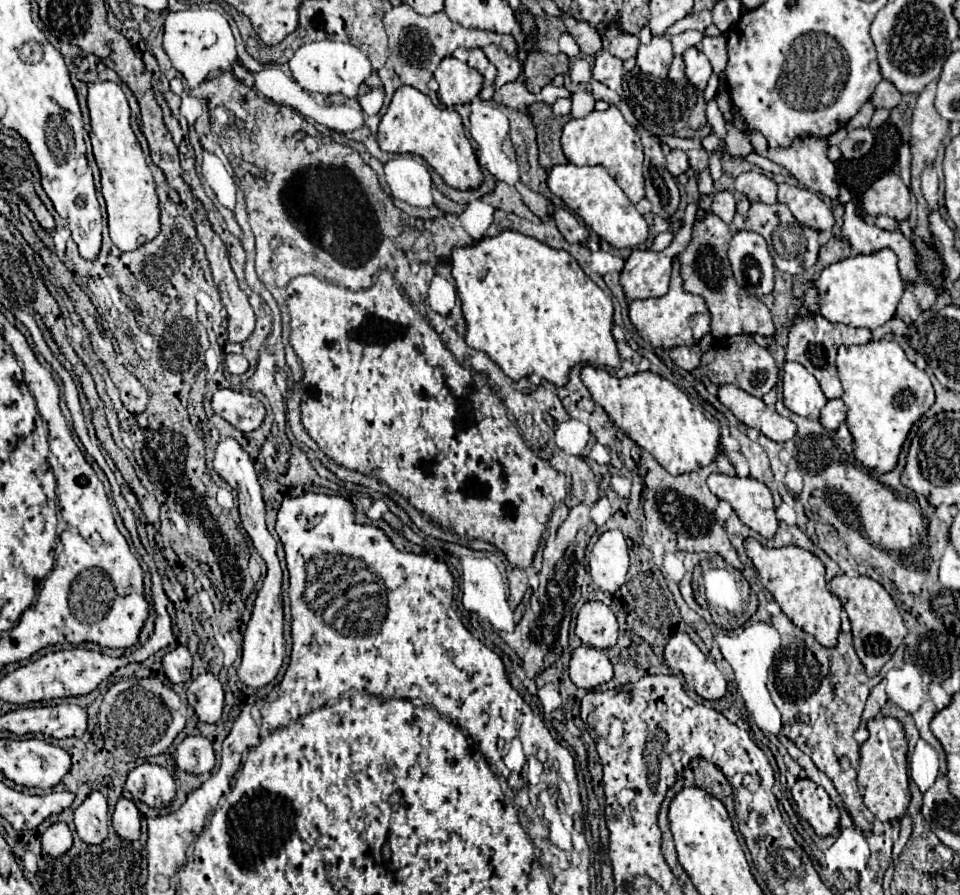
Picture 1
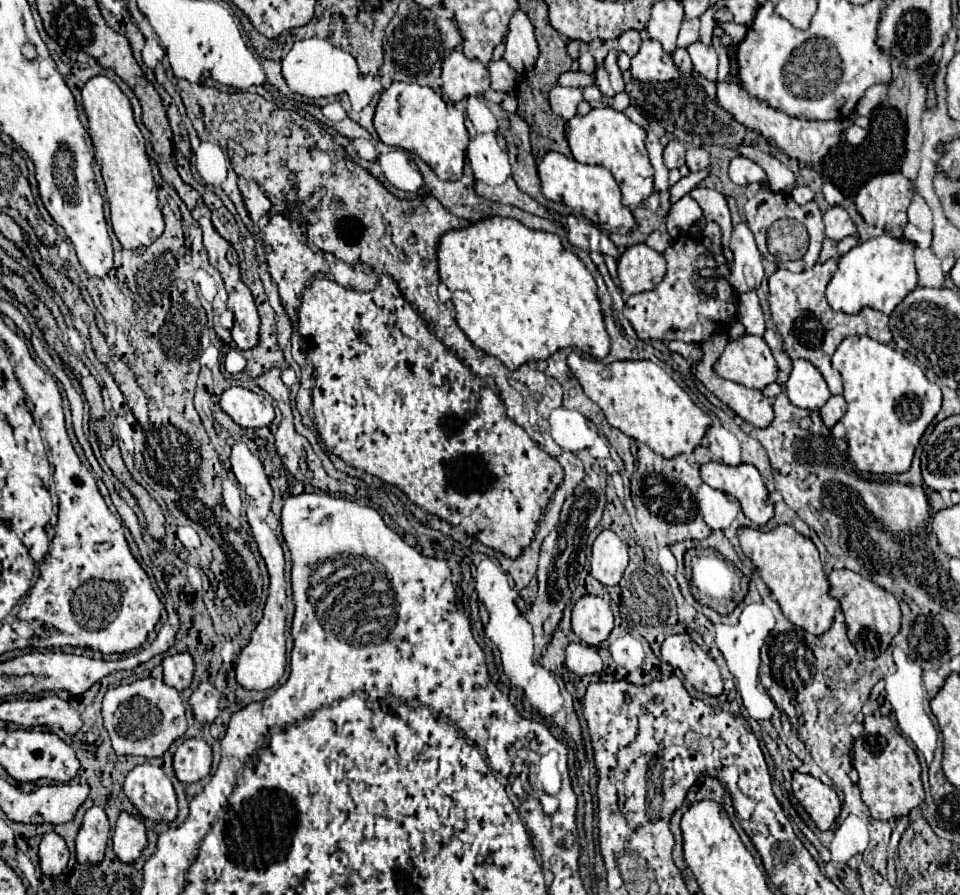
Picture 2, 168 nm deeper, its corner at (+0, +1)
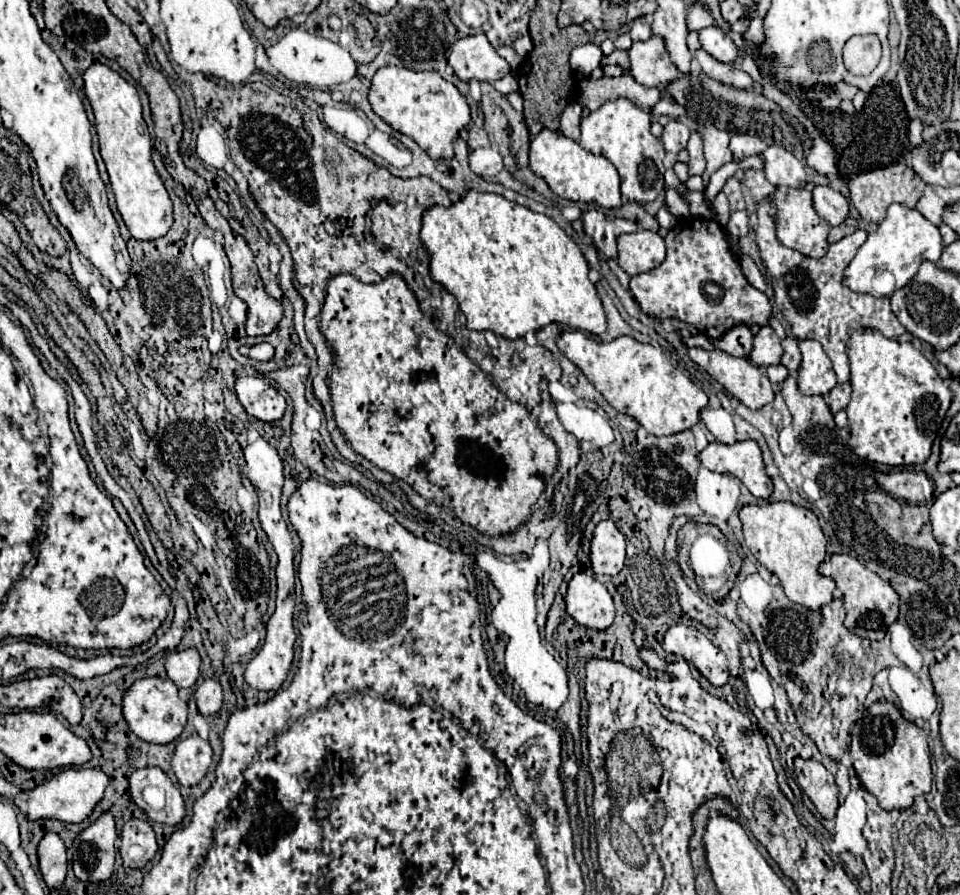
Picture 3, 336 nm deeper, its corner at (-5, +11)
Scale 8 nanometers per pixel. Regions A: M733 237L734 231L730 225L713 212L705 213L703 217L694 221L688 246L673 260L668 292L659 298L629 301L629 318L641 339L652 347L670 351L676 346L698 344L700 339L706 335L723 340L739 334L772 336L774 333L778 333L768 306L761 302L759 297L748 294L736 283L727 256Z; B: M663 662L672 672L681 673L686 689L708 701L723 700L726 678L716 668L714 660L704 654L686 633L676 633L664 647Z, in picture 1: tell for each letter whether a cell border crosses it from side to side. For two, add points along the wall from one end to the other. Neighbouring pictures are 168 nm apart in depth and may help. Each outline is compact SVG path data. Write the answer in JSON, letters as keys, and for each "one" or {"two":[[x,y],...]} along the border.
{"A":{"two":[[676,257],[682,286],[687,291],[699,295],[705,303],[708,312],[709,334]]},"B":"one"}

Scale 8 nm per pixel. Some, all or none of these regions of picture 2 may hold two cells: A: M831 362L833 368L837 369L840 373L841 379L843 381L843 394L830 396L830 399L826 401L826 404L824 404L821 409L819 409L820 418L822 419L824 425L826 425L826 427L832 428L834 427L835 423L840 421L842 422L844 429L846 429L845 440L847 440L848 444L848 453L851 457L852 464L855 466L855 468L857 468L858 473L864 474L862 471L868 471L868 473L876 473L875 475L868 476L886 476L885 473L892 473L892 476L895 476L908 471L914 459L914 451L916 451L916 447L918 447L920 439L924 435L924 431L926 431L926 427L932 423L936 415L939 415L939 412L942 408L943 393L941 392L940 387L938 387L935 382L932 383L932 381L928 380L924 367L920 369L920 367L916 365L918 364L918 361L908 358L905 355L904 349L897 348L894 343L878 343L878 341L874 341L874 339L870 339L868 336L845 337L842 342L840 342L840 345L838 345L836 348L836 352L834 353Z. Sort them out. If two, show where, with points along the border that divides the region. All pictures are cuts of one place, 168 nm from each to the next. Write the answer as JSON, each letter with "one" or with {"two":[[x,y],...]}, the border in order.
{"A":{"two":[[843,394],[846,408],[841,416],[841,420]]}}

